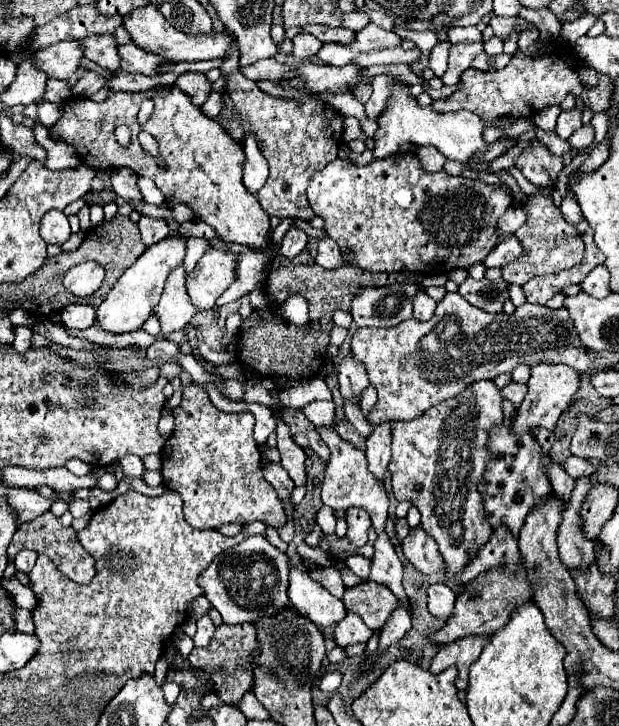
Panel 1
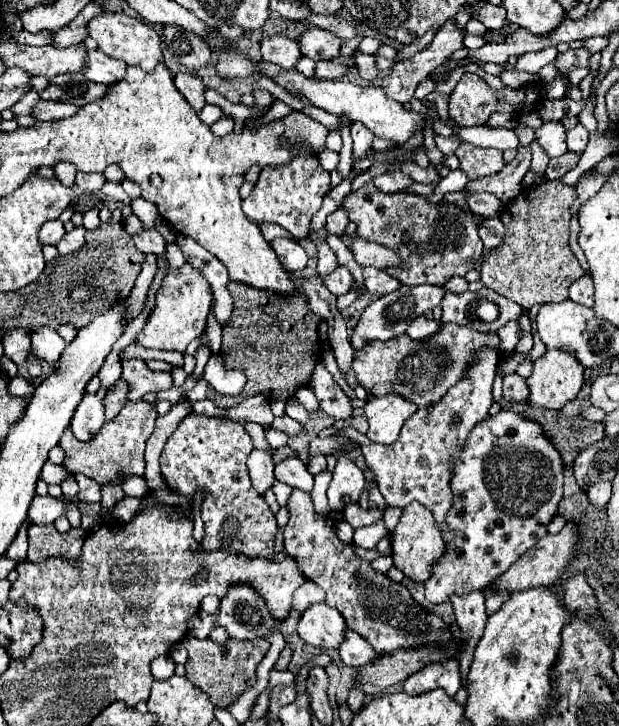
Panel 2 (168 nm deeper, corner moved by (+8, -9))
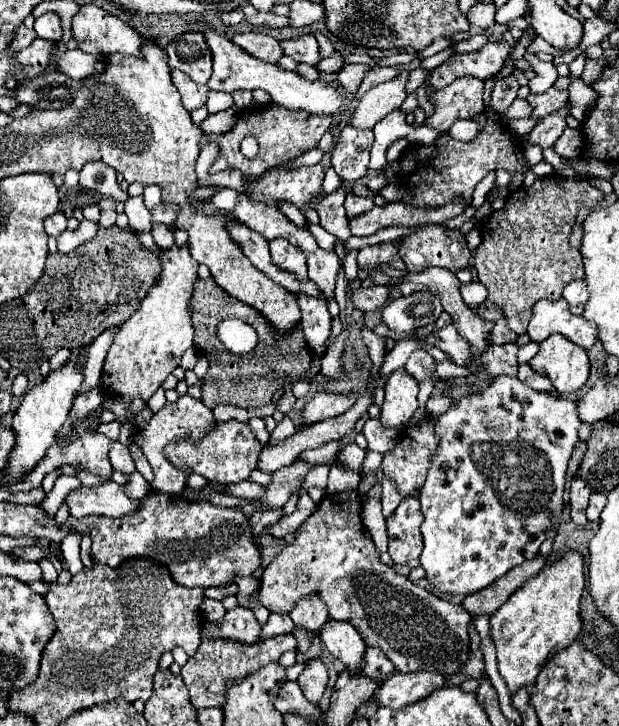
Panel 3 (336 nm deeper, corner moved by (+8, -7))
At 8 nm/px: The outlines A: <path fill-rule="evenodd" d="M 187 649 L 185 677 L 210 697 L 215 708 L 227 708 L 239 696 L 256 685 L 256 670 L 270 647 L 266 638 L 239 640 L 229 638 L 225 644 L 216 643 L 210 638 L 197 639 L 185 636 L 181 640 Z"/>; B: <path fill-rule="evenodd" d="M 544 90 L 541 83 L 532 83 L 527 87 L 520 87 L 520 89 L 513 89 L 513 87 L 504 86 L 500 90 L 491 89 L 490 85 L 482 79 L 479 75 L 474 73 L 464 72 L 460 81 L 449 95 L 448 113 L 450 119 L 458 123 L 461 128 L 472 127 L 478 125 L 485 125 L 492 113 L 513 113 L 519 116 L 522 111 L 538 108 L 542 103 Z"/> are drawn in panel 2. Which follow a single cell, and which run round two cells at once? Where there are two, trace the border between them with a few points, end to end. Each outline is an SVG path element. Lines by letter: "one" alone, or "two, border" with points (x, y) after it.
A: one
B: one

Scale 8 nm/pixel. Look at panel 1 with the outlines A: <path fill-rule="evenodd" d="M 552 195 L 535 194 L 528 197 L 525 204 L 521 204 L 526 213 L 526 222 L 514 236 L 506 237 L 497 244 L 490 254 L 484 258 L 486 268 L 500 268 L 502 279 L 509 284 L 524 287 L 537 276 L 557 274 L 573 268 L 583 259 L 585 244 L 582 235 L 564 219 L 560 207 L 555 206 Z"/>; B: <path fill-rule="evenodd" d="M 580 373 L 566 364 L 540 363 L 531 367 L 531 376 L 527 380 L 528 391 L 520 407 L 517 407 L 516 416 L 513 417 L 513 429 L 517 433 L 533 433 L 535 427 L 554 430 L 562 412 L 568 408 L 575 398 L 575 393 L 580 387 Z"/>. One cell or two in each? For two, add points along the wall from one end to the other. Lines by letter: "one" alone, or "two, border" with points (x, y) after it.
A: two, border (514, 235), (519, 241), (522, 251), (517, 257), (499, 267)
B: one

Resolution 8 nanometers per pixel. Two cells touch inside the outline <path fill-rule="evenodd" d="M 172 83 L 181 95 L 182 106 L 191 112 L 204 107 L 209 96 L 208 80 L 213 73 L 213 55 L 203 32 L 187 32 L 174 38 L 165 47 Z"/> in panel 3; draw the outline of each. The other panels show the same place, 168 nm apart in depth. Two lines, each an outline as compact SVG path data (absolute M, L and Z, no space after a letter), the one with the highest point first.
M187 32L165 47L170 69L182 71L192 82L207 84L213 73L213 55L203 32Z
M176 69L171 70L170 76L176 90L181 95L182 106L184 106L186 111L191 112L205 106L209 96L207 84L192 82L188 75Z

